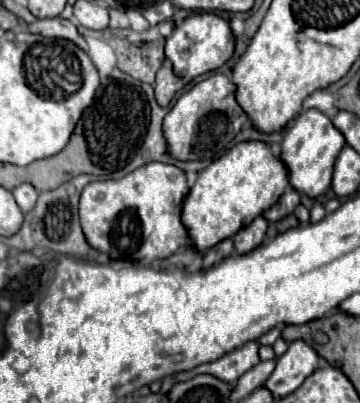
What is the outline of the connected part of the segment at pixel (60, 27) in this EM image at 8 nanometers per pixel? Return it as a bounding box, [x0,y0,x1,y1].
[29,17,87,49]

